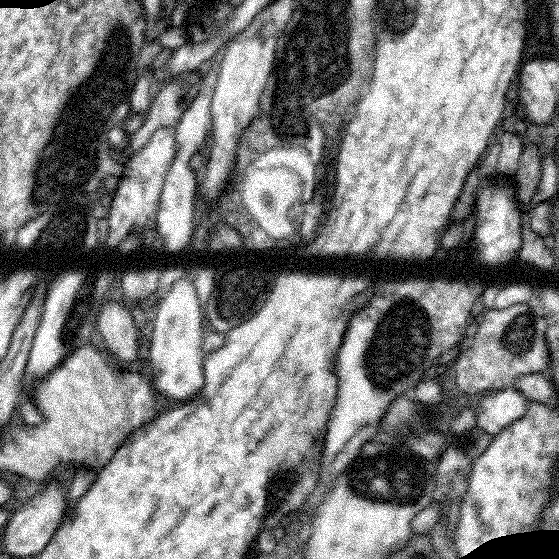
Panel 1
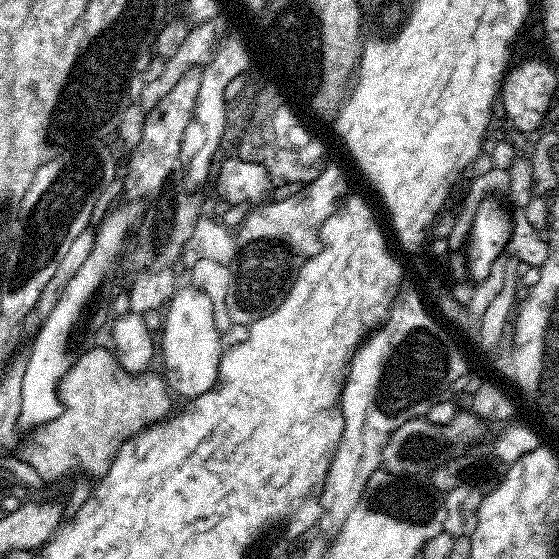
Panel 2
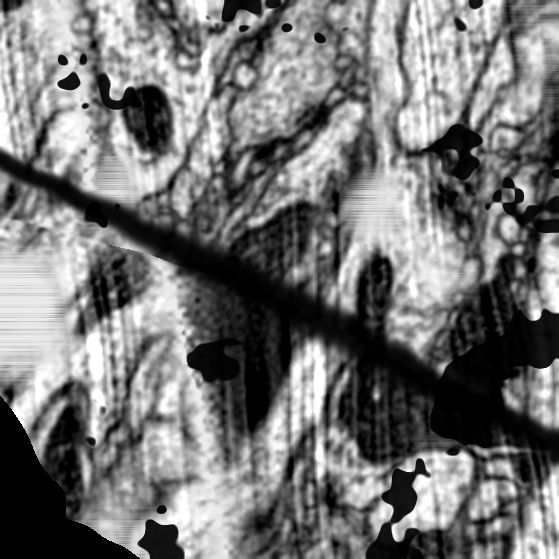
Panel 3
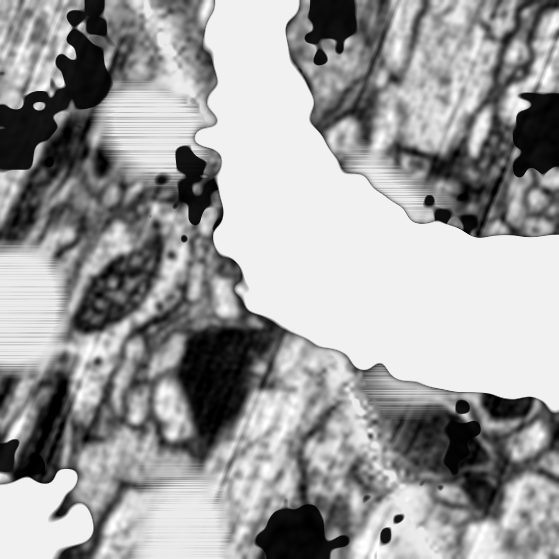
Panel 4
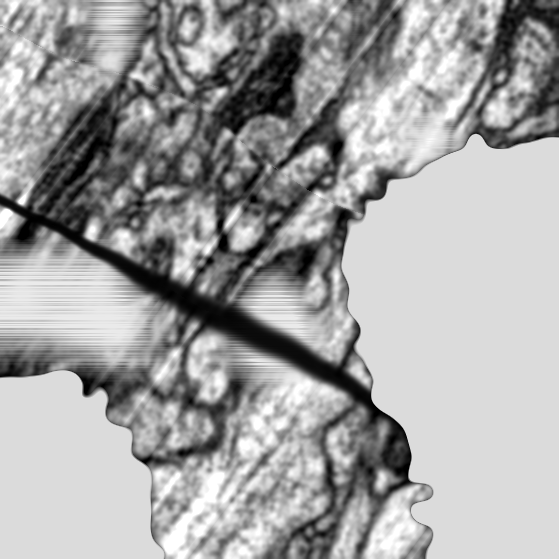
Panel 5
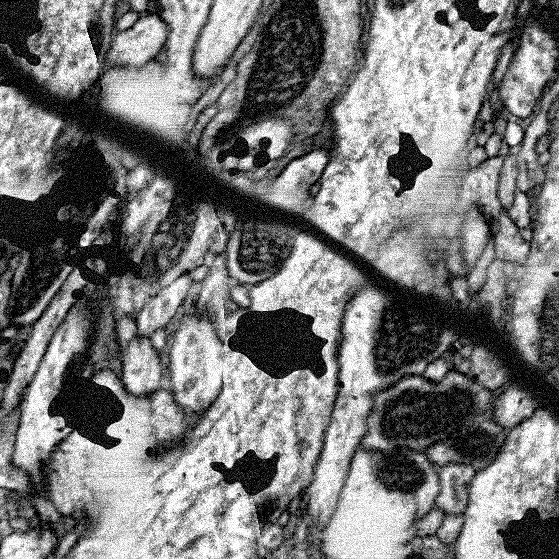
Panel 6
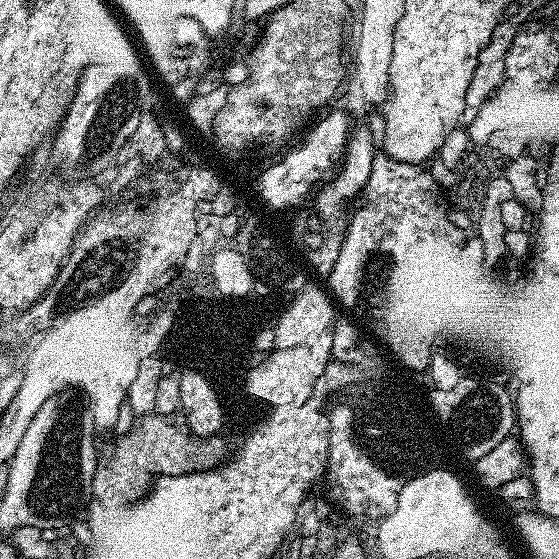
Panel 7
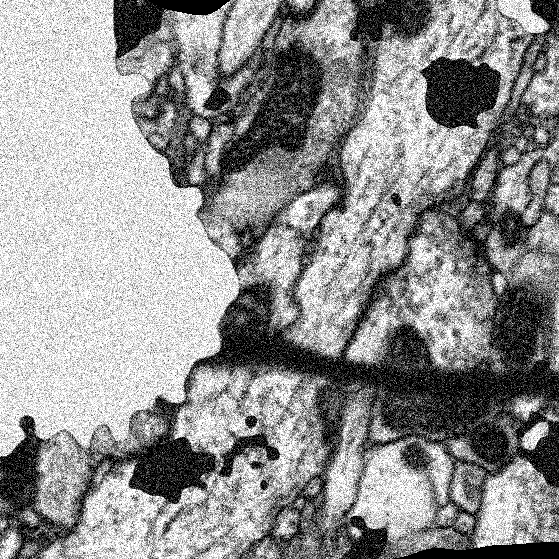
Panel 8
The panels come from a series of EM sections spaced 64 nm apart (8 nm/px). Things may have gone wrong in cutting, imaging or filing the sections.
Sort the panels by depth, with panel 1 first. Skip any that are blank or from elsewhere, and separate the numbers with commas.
1, 2, 6, 8, 5, 4, 7, 3

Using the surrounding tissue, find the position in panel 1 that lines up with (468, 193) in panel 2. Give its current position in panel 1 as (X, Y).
(475, 197)

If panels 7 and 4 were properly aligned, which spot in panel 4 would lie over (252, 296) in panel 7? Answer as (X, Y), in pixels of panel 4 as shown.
(255, 326)

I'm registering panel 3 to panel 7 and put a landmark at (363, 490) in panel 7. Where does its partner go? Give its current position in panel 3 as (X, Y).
(350, 475)

